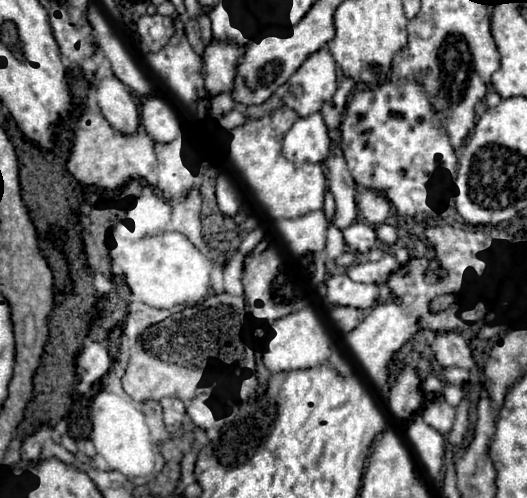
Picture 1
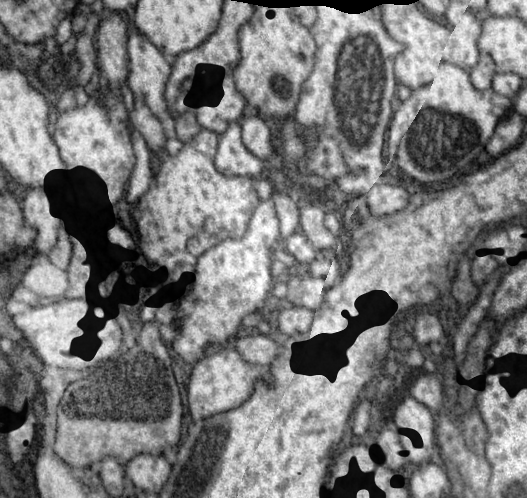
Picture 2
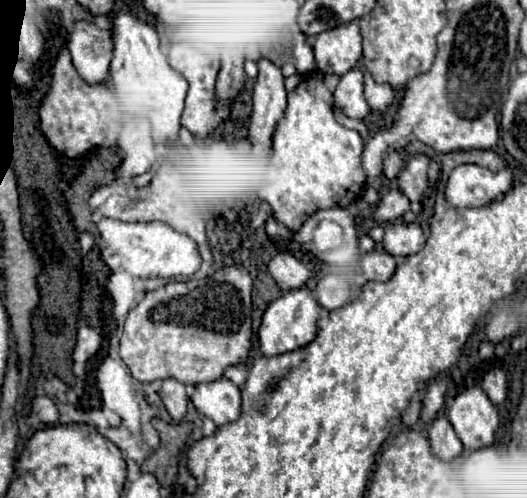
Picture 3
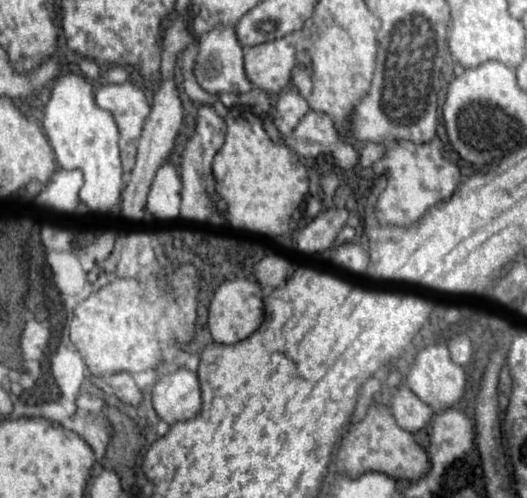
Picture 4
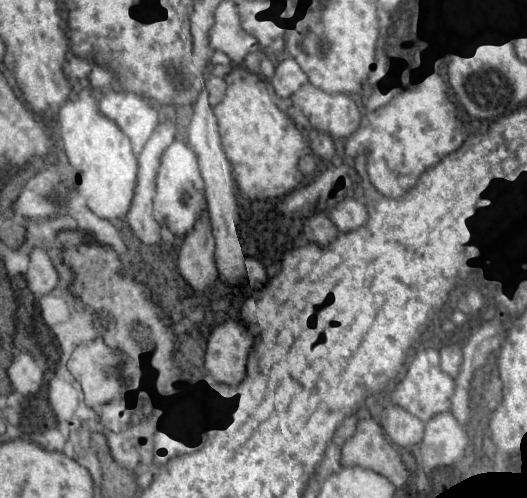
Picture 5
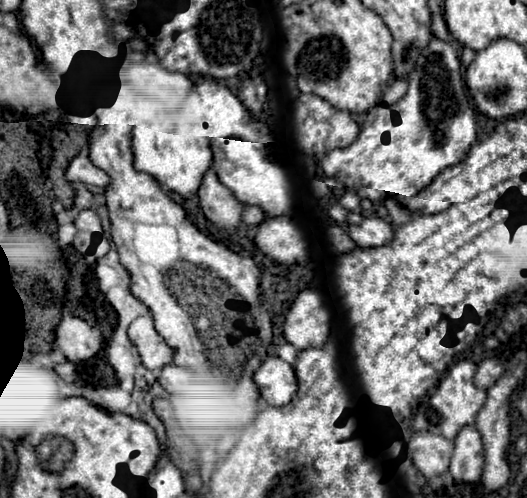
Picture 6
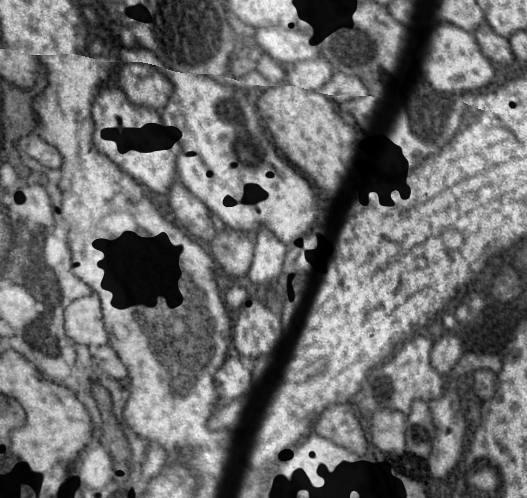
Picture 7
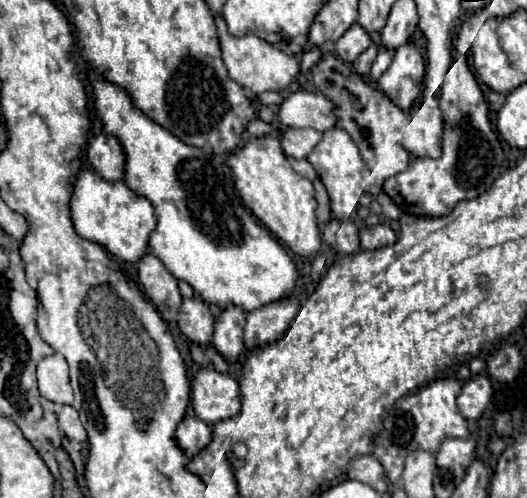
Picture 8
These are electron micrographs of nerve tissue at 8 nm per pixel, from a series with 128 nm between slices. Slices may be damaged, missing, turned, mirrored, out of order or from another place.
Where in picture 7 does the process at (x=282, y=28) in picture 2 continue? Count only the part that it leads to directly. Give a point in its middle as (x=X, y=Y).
(x=362, y=41)

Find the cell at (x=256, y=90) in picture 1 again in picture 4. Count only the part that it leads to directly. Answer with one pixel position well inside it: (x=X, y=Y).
(x=286, y=12)

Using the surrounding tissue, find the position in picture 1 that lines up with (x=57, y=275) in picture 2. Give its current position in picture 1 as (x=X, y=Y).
(x=154, y=201)

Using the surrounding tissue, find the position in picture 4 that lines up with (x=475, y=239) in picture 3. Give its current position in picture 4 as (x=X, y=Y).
(x=419, y=253)

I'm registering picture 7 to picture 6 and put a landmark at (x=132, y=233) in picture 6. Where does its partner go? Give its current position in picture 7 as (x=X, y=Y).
(x=95, y=214)

